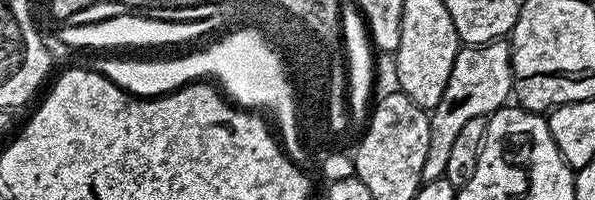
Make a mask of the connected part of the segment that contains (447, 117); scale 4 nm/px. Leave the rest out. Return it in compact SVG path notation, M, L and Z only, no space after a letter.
M498 40L482 46L462 45L455 56L455 64L451 64L451 76L447 76L447 88L443 88L443 96L439 96L439 104L435 104L435 108L428 111L429 139L427 140L427 160L423 160L422 183L444 178L447 159L451 157L451 151L455 149L455 139L458 138L459 131L466 126L467 120L488 119L490 114L494 114L510 101L512 94L513 55L508 41Z

